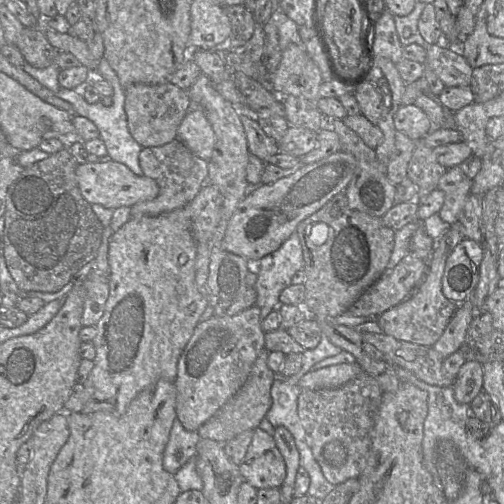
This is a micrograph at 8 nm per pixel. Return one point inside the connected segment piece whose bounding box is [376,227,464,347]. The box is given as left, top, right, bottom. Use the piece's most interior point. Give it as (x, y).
(421, 318)

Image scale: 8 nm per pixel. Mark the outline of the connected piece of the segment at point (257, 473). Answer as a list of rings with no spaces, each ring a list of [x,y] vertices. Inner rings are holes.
[[[256,428],[239,470],[244,482],[257,490],[280,488],[286,476],[286,464],[274,437]]]

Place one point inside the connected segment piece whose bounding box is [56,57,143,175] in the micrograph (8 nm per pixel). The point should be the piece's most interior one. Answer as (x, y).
(111, 121)

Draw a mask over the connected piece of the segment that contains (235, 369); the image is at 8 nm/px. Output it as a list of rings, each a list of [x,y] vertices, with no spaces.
[[[256,305],[234,316],[212,315],[198,323],[178,360],[177,376],[174,381],[177,389],[176,418],[186,430],[198,431],[240,391],[249,377],[253,364],[265,349],[265,333],[260,325],[260,309]]]

